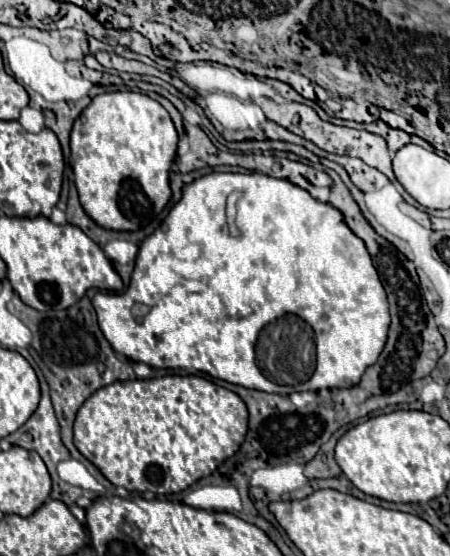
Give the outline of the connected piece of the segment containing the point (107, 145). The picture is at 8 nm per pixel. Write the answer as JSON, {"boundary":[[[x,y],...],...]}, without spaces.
{"boundary":[[[139,92],[95,96],[71,130],[69,164],[87,216],[105,230],[137,232],[171,200],[169,174],[177,154],[177,130],[167,110]]]}

